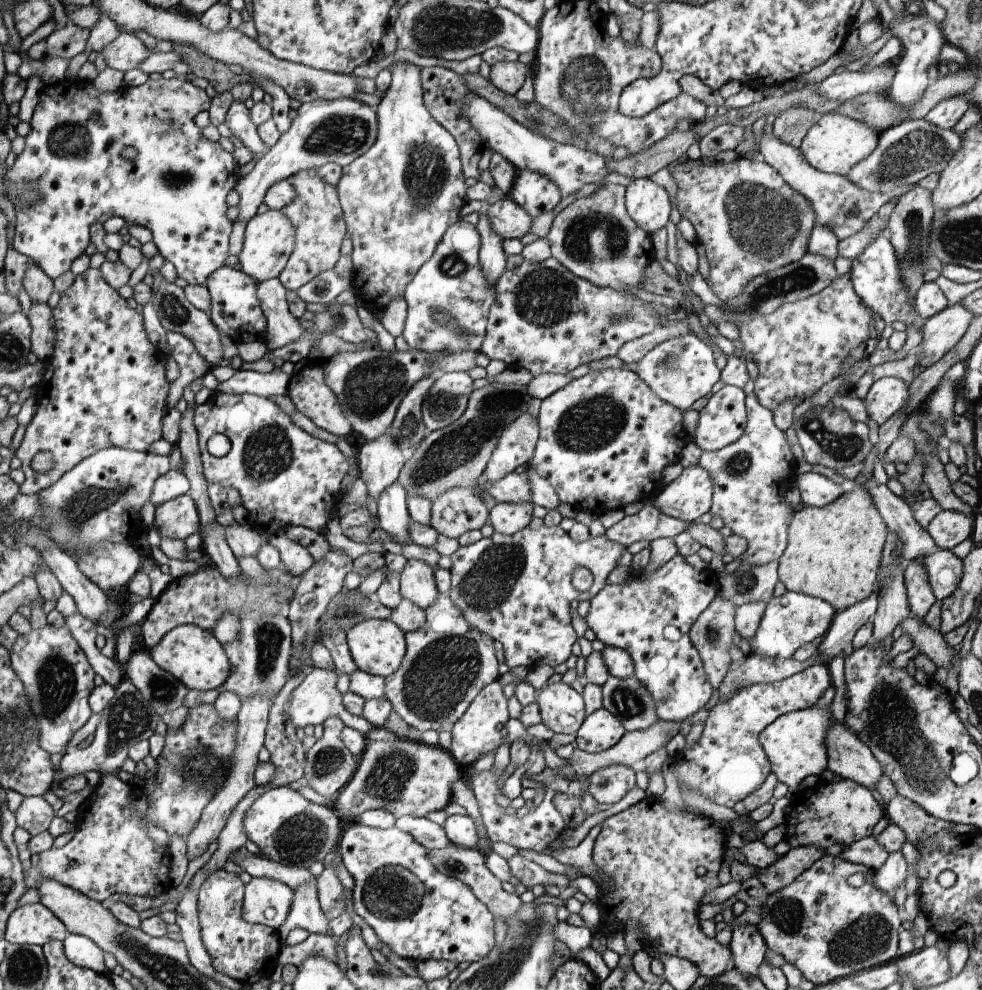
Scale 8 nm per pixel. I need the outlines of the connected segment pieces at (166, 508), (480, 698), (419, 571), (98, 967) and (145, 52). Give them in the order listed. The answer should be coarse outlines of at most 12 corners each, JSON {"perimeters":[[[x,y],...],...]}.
{"perimeters":[[[190,494],[155,506],[160,538],[185,540],[202,529]],[[486,684],[451,730],[449,751],[470,769],[496,753],[508,700]],[[408,560],[401,598],[424,611],[440,593],[432,566]],[[80,934],[63,940],[66,958],[76,966],[109,973],[104,951]],[[120,33],[97,55],[122,72],[151,51],[134,33]]]}

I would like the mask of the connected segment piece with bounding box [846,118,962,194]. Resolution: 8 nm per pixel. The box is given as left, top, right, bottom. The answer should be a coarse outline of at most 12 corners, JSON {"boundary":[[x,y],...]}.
{"boundary":[[925,118],[882,130],[846,178],[888,194],[941,173],[962,144]]}

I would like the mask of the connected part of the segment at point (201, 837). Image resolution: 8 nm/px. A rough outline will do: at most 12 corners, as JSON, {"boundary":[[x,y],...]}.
{"boundary":[[272,696],[242,702],[234,766],[186,837],[202,856],[256,785]]}

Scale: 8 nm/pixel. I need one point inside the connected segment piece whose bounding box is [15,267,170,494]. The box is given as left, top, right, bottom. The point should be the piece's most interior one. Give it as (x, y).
(106, 386)

